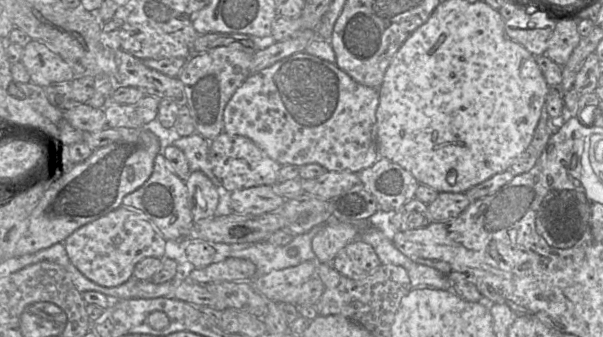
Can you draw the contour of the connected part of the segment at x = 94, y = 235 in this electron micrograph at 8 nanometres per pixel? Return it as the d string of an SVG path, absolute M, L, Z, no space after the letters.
M121 206L108 214L87 223L63 242L70 262L89 280L104 287L116 287L132 278L134 267L148 257L162 258L167 241L156 231L156 228L136 210Z

